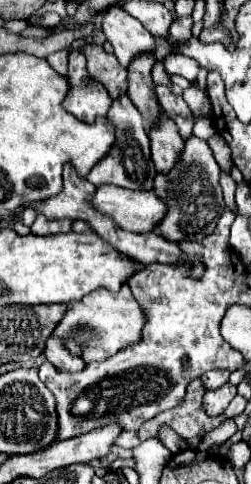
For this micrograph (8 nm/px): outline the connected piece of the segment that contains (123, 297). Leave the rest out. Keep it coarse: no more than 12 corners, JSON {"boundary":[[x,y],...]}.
{"boundary":[[129,284],[67,304],[53,334],[85,362],[137,342]]}

